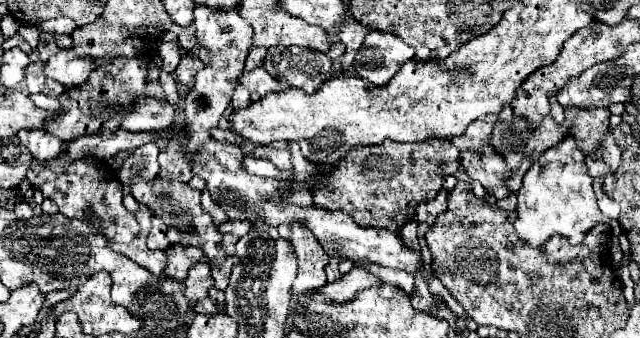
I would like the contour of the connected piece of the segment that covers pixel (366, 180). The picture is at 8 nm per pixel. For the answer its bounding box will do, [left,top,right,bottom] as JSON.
[313,138,459,232]

